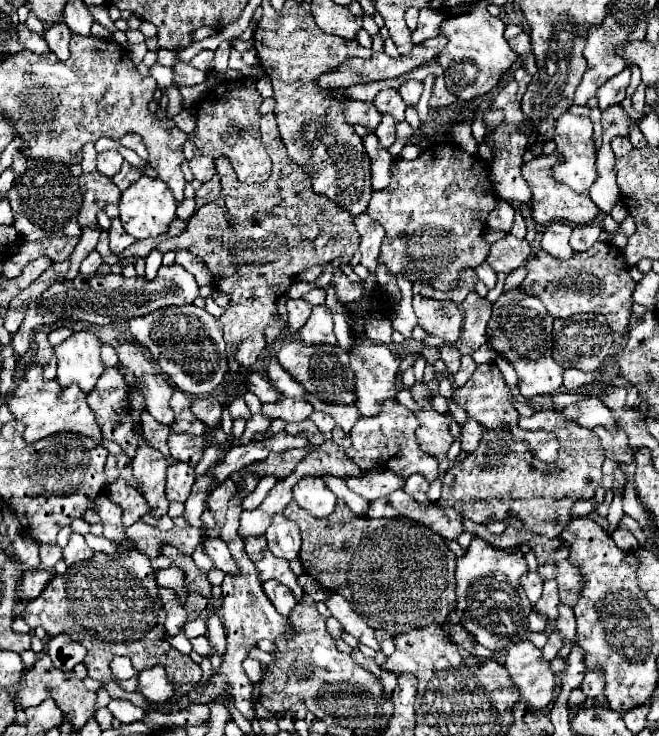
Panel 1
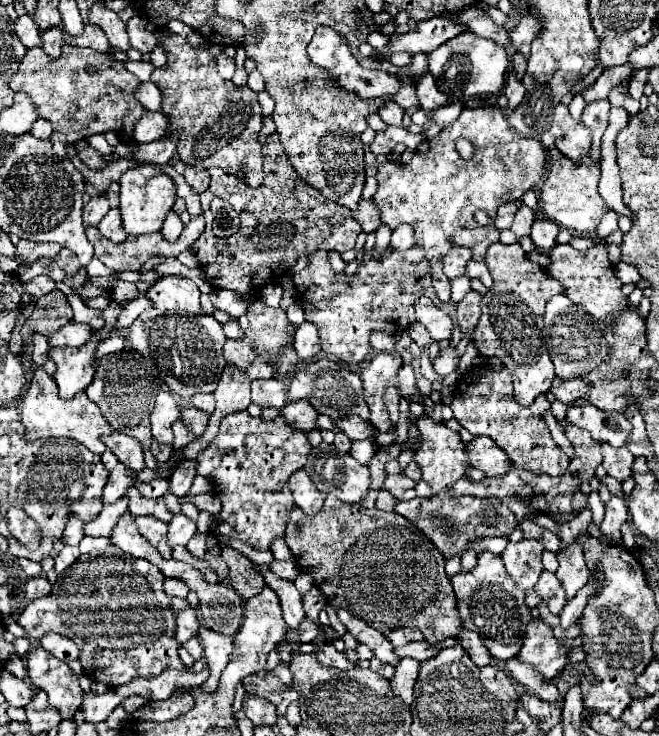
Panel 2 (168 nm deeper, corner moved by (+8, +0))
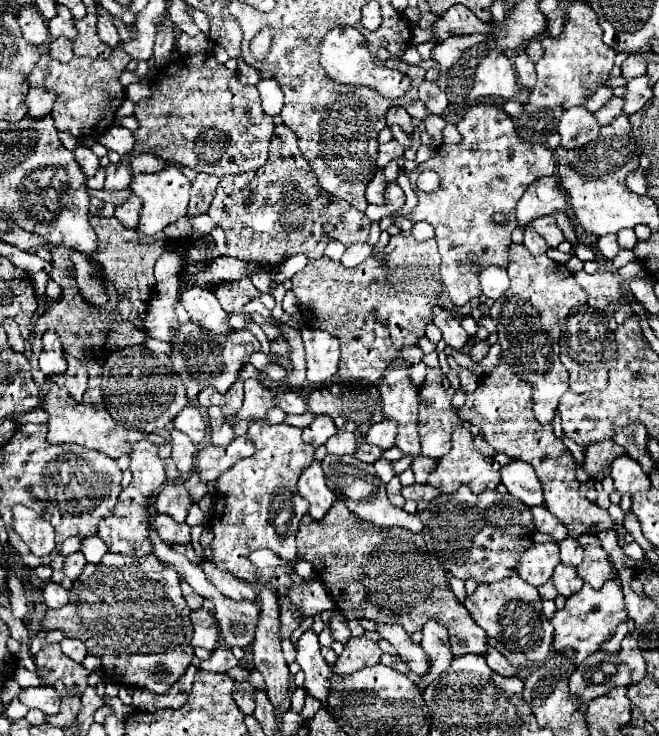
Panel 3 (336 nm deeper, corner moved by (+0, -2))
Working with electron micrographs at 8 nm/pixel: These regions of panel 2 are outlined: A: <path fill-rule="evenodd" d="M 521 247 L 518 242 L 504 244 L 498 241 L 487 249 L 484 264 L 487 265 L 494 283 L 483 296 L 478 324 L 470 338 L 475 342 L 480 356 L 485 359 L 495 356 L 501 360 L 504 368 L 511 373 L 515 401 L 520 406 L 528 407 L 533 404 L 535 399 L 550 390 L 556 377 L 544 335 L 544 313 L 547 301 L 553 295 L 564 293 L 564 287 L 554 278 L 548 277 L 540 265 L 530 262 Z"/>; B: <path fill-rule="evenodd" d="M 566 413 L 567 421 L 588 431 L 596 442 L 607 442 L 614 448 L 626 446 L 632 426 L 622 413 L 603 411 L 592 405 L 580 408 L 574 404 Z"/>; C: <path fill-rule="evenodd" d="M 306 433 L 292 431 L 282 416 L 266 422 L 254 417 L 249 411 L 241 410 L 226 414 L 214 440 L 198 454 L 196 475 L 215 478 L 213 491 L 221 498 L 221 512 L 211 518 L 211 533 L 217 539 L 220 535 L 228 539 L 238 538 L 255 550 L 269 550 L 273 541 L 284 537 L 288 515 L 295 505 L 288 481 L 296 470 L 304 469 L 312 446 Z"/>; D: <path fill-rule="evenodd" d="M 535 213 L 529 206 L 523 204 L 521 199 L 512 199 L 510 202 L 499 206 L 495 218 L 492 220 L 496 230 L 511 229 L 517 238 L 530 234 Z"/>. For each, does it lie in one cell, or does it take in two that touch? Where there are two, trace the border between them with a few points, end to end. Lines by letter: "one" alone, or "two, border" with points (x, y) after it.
A: one
B: one
C: one
D: two, border (510, 202), (516, 204), (510, 228)

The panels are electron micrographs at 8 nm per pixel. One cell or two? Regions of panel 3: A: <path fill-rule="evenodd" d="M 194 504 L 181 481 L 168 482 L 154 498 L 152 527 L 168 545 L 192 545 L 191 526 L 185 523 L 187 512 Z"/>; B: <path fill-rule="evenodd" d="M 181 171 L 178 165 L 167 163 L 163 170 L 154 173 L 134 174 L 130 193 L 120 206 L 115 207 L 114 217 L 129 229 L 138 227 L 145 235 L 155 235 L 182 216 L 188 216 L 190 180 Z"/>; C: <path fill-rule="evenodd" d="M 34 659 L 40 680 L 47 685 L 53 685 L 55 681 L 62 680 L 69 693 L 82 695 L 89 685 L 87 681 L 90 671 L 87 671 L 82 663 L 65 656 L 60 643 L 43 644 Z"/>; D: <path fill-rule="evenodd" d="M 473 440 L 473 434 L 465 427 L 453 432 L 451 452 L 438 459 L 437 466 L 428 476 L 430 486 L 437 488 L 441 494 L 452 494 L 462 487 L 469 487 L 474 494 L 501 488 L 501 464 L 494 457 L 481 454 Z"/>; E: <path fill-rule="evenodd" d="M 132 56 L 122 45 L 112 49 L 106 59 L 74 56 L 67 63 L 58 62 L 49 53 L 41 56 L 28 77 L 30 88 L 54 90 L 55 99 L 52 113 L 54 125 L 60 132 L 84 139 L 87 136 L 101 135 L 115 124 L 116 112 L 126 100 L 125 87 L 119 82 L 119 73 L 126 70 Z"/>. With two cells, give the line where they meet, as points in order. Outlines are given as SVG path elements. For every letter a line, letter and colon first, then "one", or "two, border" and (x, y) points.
A: two, border (155, 513), (166, 513), (173, 519), (184, 523)
B: two, border (130, 191), (141, 199), (137, 220), (138, 226)
C: one
D: one
E: one

